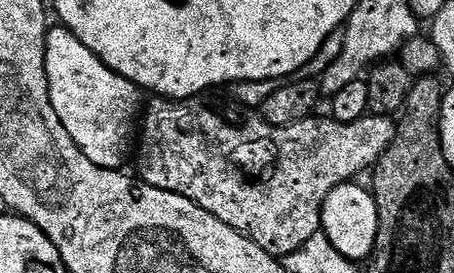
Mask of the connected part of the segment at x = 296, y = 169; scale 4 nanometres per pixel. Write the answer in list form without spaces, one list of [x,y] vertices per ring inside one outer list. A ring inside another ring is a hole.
[[[155,100],[155,103],[148,110],[146,107],[145,117],[141,122],[141,137],[137,142],[137,154],[139,150],[138,177],[153,188],[177,192],[181,196],[193,200],[201,208],[205,208],[205,212],[217,216],[217,220],[229,224],[229,228],[233,228],[238,234],[244,234],[249,240],[257,243],[262,250],[276,256],[286,256],[297,252],[313,235],[320,233],[321,212],[325,196],[329,196],[329,192],[333,192],[333,188],[358,179],[357,176],[362,170],[370,171],[374,168],[379,163],[379,158],[389,148],[391,141],[395,139],[397,129],[396,123],[385,114],[371,114],[356,122],[337,122],[330,116],[324,116],[324,118],[312,116],[301,120],[301,124],[271,126],[262,116],[245,118],[246,116],[236,116],[230,112],[222,114],[217,107],[210,106],[209,103],[203,101],[207,100]],[[275,138],[287,138],[287,154],[282,154],[279,151],[279,142]]]

